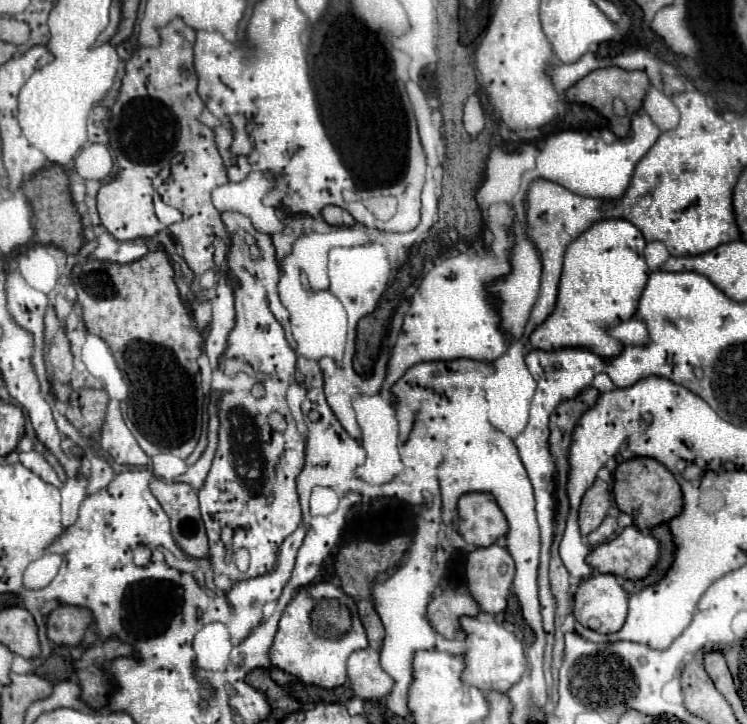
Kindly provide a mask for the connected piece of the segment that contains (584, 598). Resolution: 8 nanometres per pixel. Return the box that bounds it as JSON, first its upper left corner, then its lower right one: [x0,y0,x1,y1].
[575,574,627,634]

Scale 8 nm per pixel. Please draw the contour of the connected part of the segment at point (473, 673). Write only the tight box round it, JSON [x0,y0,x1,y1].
[461,616,527,692]

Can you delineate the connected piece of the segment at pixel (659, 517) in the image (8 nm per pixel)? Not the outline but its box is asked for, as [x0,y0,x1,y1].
[613,458,683,530]

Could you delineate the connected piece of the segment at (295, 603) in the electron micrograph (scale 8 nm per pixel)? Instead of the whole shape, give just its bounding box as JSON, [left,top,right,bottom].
[269,584,367,688]

